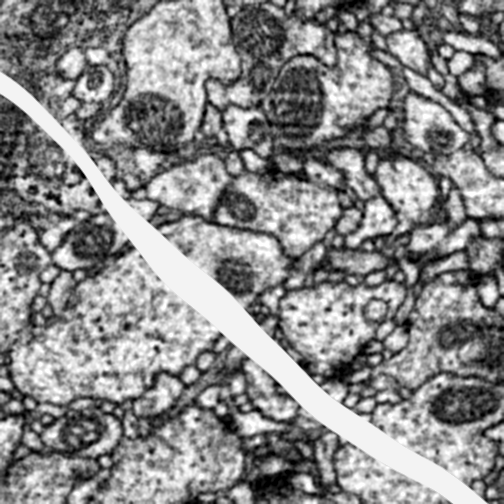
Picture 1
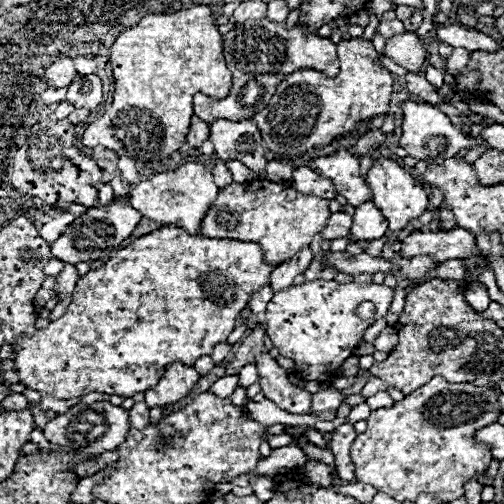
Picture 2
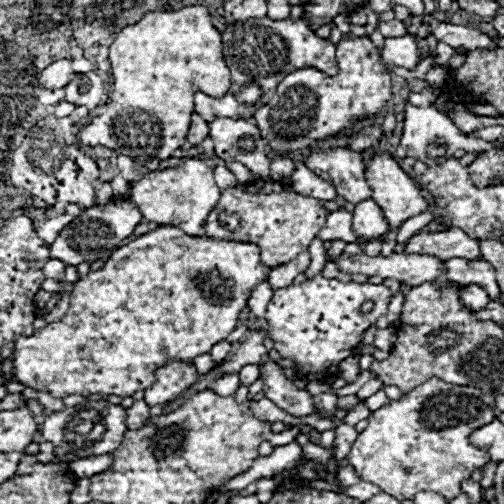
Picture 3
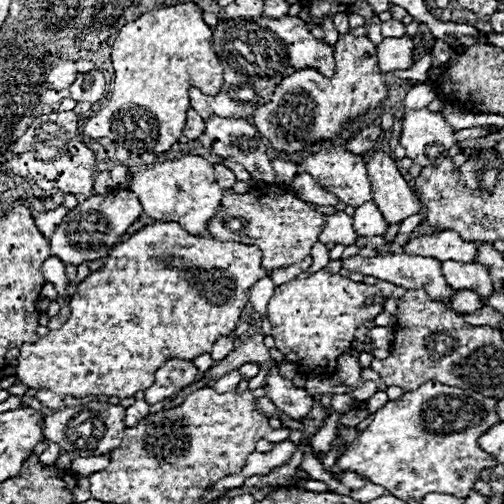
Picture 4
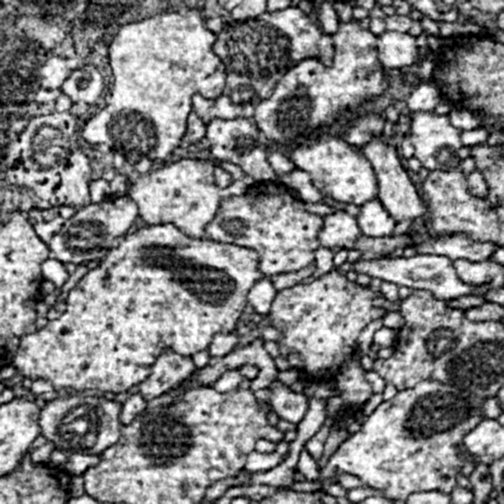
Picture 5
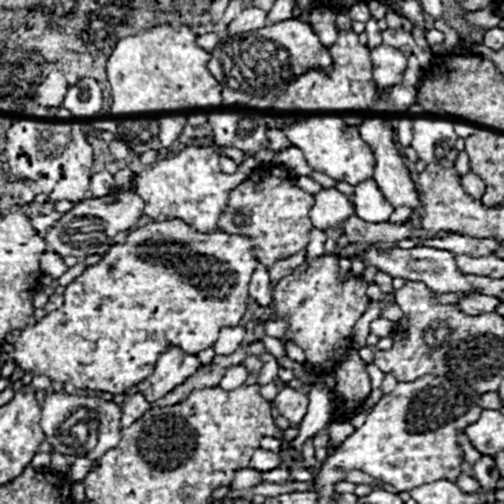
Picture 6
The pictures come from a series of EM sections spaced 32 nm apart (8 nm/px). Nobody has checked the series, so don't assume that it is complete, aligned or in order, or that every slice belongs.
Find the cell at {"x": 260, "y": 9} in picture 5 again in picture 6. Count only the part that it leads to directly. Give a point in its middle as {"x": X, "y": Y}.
{"x": 251, "y": 20}

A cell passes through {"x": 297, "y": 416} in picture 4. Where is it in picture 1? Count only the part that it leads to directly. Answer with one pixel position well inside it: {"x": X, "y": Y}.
{"x": 283, "y": 409}

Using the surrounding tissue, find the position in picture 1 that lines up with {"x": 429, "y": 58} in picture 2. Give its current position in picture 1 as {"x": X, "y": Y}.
{"x": 429, "y": 59}

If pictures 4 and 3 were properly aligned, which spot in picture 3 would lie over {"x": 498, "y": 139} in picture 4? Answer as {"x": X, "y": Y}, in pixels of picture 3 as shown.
{"x": 503, "y": 141}

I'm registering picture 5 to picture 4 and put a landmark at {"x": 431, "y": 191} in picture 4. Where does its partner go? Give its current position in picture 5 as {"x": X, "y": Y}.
{"x": 441, "y": 193}

